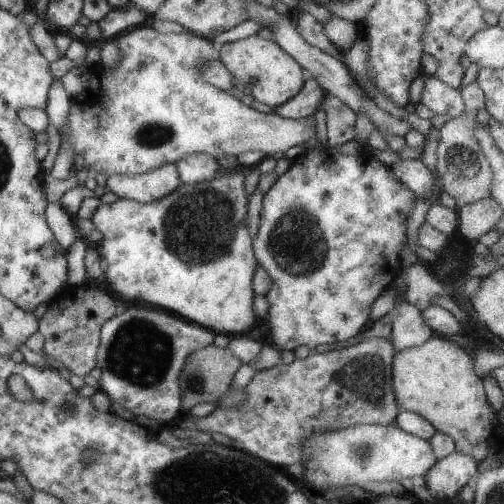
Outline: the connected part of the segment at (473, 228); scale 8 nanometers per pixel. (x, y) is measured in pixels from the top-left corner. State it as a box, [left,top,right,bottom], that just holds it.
[456,198,503,242]

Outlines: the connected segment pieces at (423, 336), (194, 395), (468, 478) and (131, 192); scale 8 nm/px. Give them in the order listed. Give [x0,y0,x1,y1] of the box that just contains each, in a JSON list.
[[388,302,431,351],[179,345,242,410],[424,451,477,500],[106,164,181,203]]

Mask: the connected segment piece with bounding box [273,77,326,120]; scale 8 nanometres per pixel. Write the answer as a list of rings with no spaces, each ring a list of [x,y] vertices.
[[[309,77],[293,98],[273,108],[273,114],[295,120],[307,118],[321,106],[325,94],[323,88]]]

